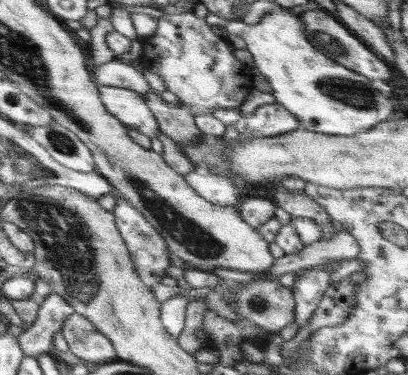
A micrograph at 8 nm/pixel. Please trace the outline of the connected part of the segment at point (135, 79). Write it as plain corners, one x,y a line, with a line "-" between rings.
114,59
96,68
94,63
90,63
90,70
93,74
93,79
96,78
96,83
99,86
109,85
130,89
142,95
155,92
147,83
143,74
137,72
131,64
123,63
121,60

